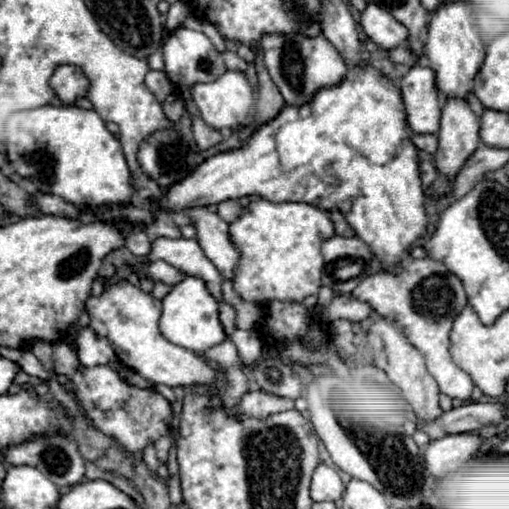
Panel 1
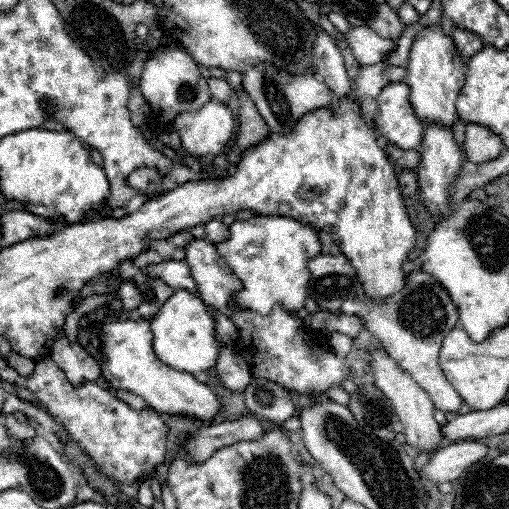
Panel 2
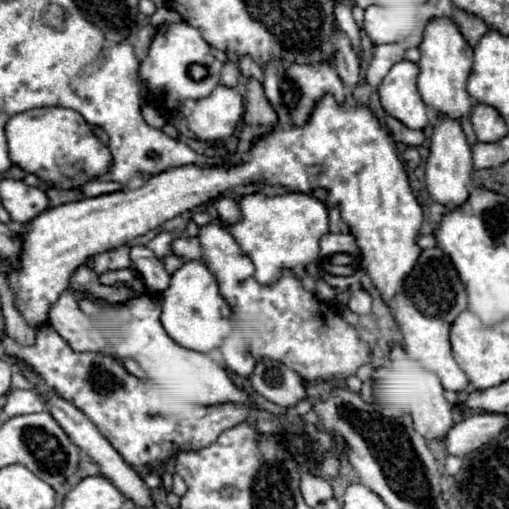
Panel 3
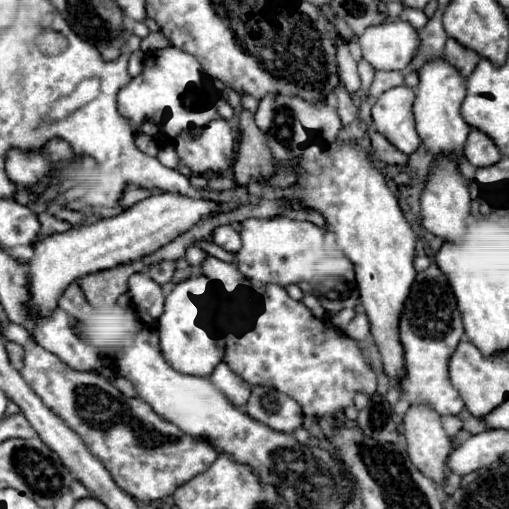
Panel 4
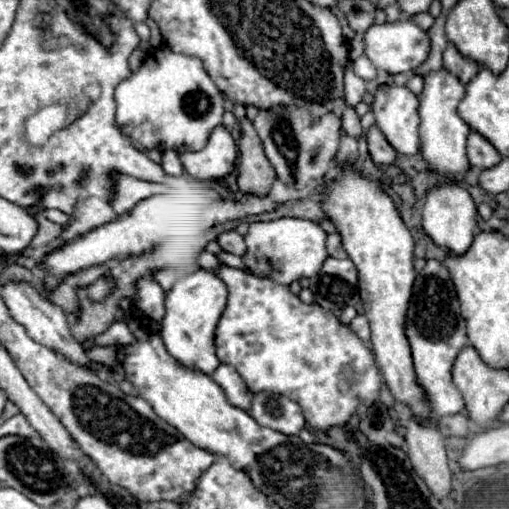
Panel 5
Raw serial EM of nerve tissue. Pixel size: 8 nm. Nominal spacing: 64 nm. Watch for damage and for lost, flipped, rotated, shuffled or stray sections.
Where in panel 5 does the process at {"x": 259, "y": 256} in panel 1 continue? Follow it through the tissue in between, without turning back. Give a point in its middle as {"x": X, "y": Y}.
{"x": 287, "y": 249}

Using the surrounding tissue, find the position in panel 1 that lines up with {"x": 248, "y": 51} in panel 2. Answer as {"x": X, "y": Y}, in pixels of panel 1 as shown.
{"x": 269, "y": 33}

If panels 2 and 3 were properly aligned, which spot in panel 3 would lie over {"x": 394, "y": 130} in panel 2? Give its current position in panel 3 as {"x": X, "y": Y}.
{"x": 401, "y": 107}

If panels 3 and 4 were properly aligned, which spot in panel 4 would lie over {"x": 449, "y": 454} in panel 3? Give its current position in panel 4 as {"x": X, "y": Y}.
{"x": 443, "y": 477}

